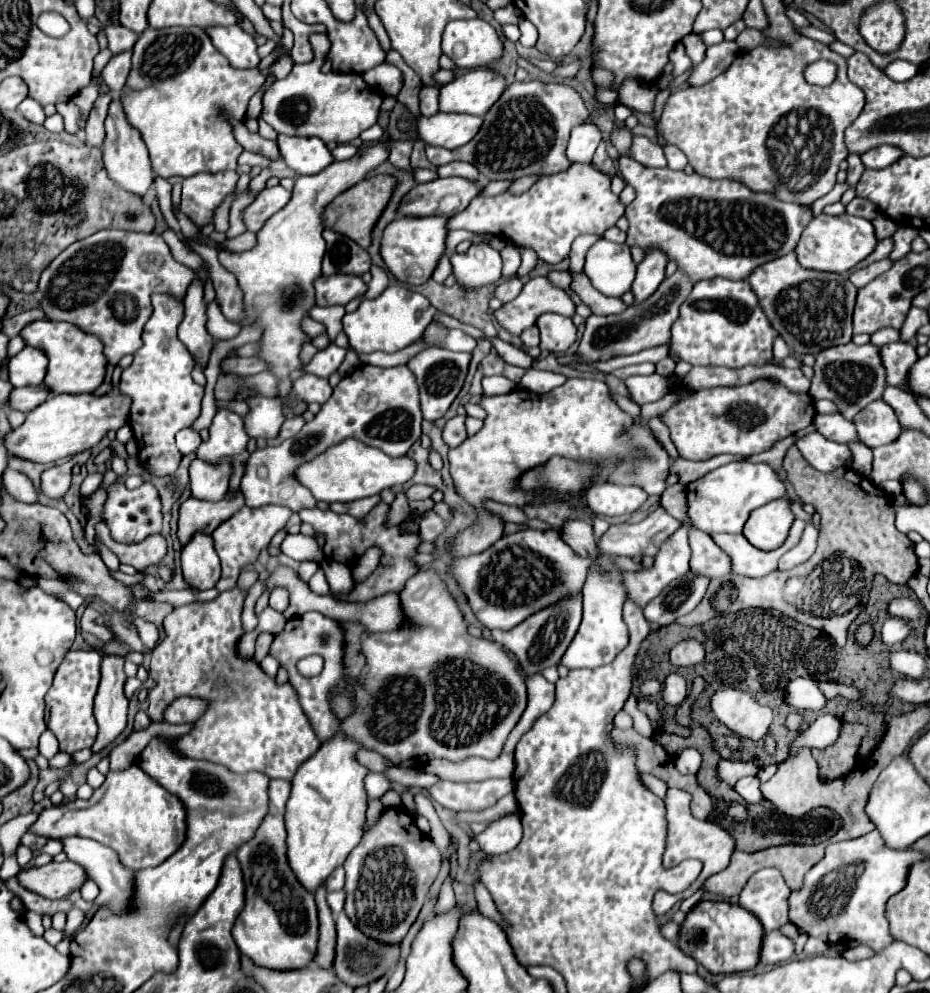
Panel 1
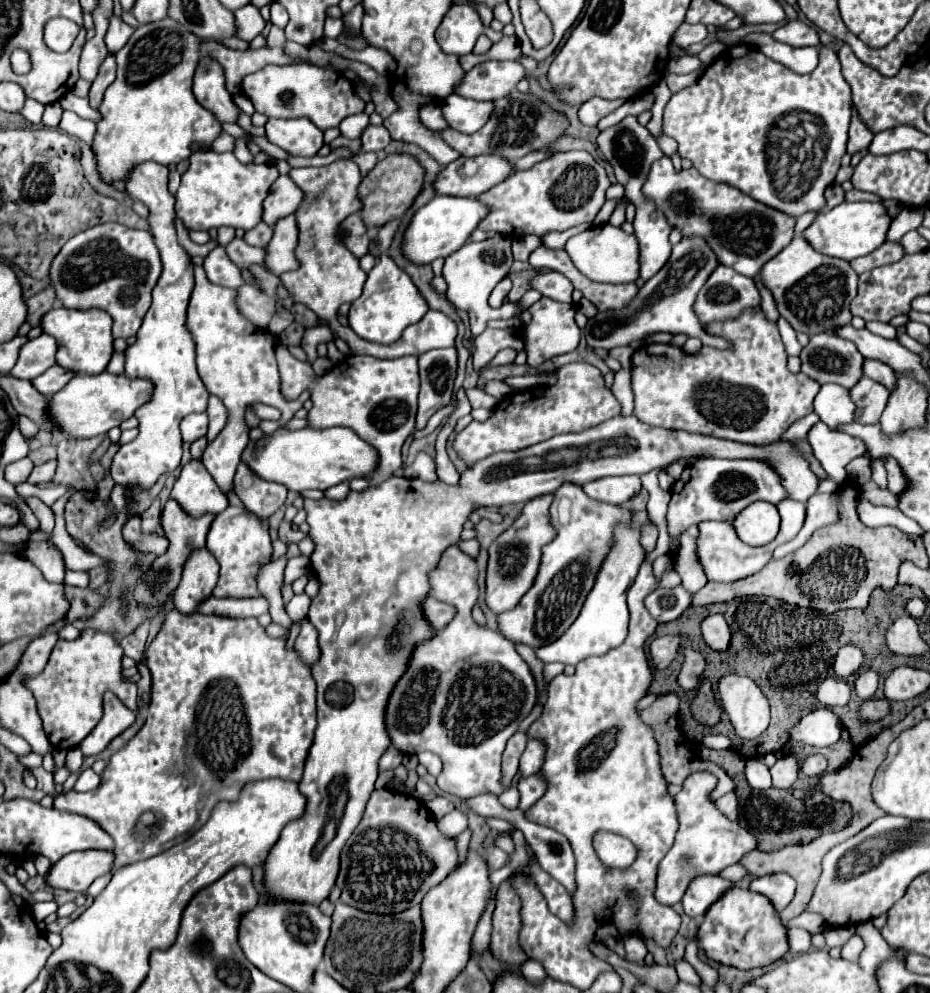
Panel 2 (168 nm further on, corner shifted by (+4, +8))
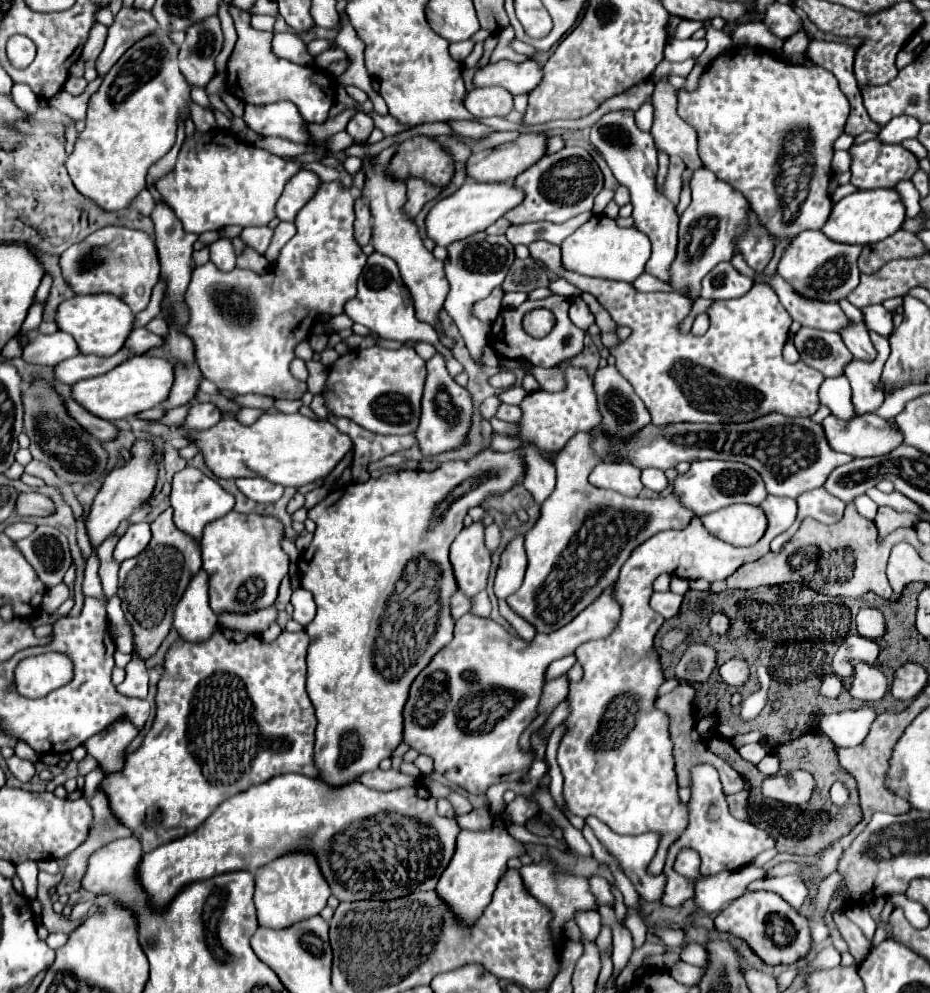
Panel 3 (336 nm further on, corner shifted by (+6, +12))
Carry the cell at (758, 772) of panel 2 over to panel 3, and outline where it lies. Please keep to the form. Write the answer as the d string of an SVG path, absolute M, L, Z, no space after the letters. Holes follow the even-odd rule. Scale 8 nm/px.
M769 752L769 754L757 764L757 768L759 768L765 776L773 776L773 774L779 772L779 758L777 758L773 752Z

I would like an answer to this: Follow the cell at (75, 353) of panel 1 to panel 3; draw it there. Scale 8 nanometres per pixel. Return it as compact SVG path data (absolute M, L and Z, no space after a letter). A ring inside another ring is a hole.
M91 294L91 296L75 296L65 300L57 310L57 324L63 332L69 332L81 350L81 354L95 356L113 356L133 332L135 314L131 308L115 294Z

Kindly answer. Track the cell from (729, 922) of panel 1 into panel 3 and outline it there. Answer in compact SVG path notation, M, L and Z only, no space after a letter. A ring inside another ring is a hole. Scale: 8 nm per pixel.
M745 892L715 918L715 926L721 932L743 938L767 964L791 964L799 958L805 958L811 950L807 916L799 914L775 892Z

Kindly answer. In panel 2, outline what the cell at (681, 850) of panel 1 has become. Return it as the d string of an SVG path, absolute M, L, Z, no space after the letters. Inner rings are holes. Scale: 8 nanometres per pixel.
M695 772L685 778L681 792L673 796L677 816L679 816L679 830L671 850L659 862L659 868L657 868L655 898L661 904L673 906L675 902L683 898L687 886L691 884L695 876L717 874L723 868L737 864L745 852L757 848L755 838L737 822L727 820L711 802L709 792L715 788L715 784L717 780L709 772Z

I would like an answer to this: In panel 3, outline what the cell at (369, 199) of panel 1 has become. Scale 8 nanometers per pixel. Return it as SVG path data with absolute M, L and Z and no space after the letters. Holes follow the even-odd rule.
M413 136L413 138L399 144L397 154L387 164L387 170L389 170L389 174L393 174L397 178L403 178L403 180L407 180L409 176L421 176L423 180L445 186L445 184L451 182L455 166L453 166L453 156L449 154L449 150L445 150L435 138L431 138L431 136Z

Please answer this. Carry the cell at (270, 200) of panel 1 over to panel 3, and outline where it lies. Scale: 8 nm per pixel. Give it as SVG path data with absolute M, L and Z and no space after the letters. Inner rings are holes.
M301 170L297 176L293 176L277 202L277 218L293 222L297 212L315 196L319 186L321 180L311 170Z

